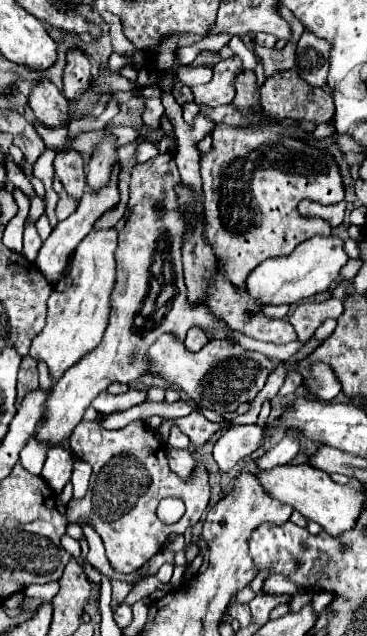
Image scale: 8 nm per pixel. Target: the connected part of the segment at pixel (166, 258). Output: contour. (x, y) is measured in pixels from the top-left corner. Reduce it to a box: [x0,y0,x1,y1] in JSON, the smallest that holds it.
[33,153,301,449]

